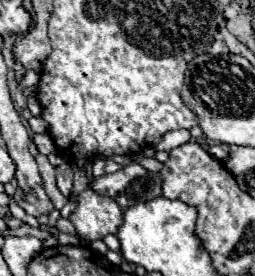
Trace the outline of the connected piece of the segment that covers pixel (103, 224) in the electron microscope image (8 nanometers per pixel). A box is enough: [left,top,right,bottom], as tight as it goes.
[70,188,122,246]

